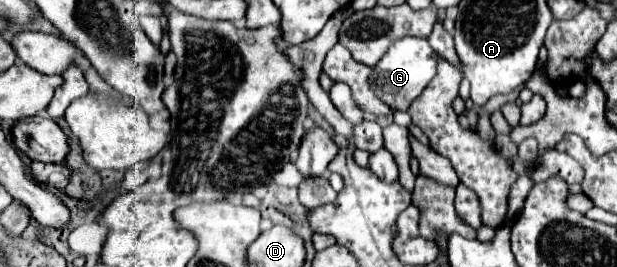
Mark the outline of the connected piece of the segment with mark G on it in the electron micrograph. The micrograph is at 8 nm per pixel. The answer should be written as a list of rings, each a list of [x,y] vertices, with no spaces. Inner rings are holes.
[[[418,37],[398,39],[398,43],[388,47],[386,55],[378,61],[378,65],[372,67],[372,71],[368,75],[370,89],[374,89],[374,93],[392,111],[408,111],[410,103],[424,91],[424,87],[436,75],[436,63],[438,63],[438,55],[428,45],[426,39],[418,39]]]

